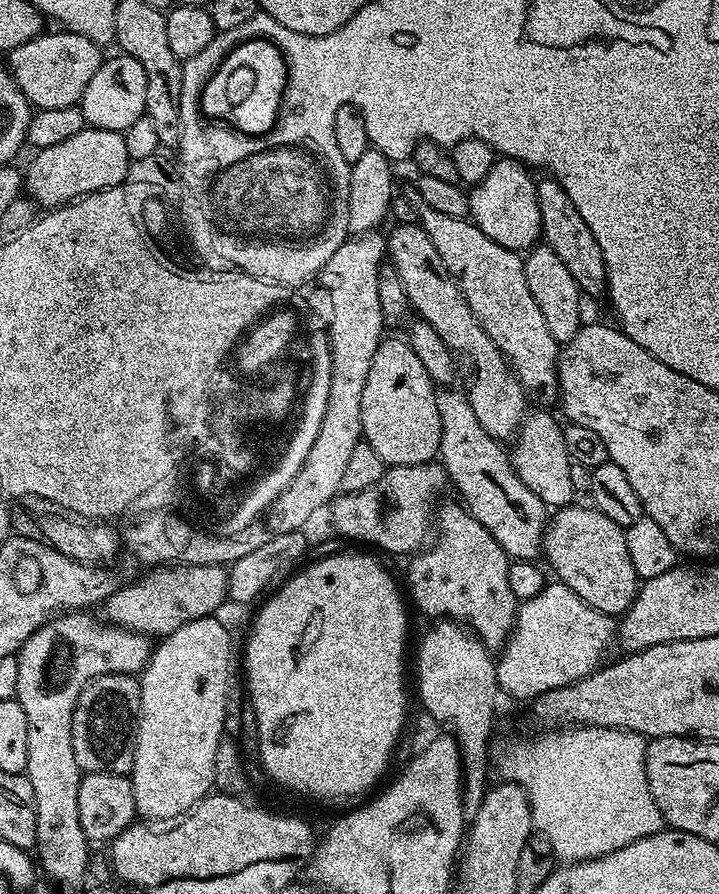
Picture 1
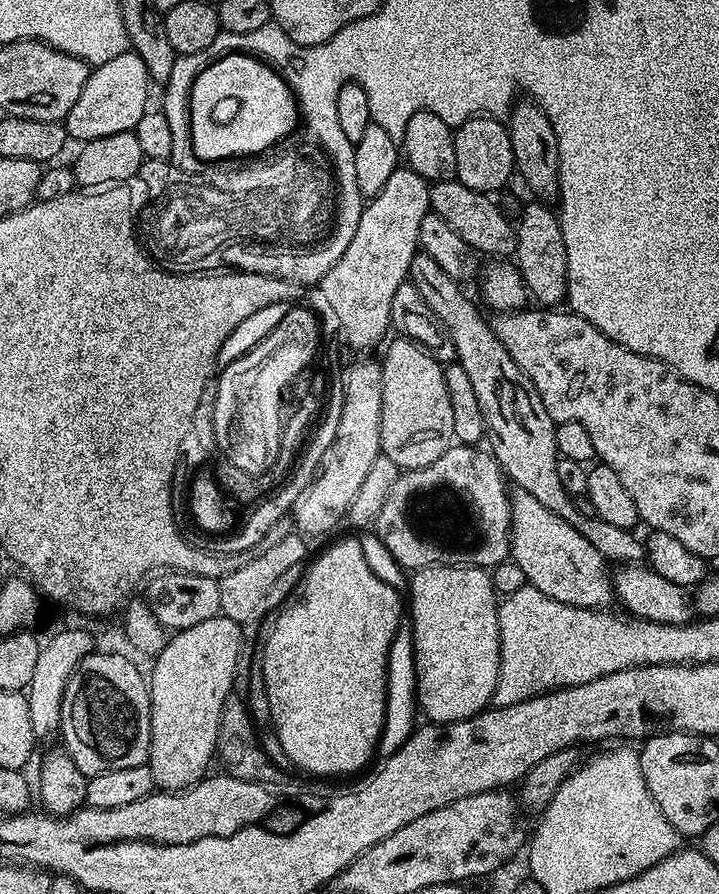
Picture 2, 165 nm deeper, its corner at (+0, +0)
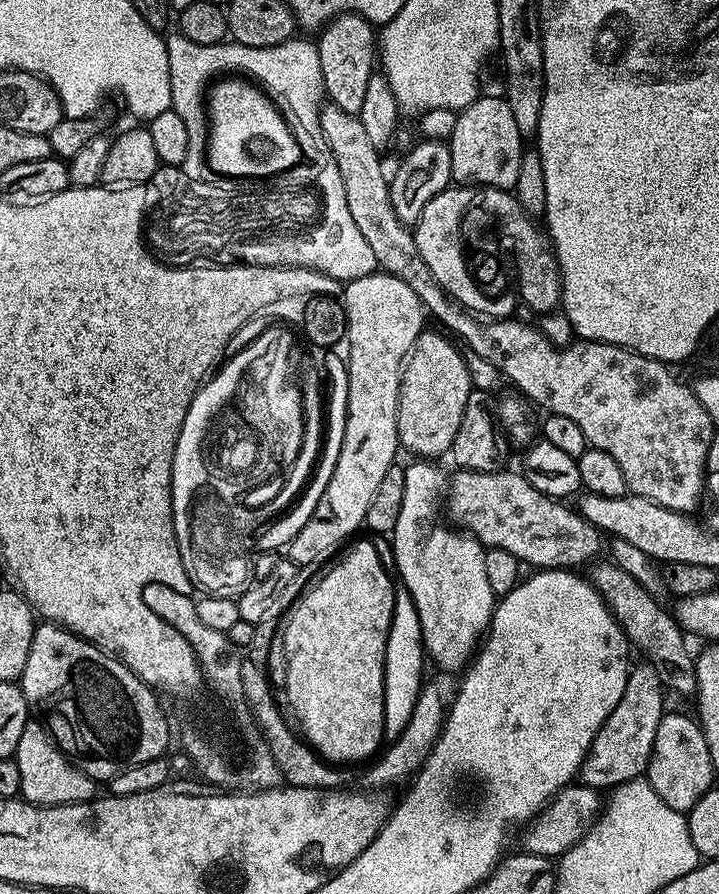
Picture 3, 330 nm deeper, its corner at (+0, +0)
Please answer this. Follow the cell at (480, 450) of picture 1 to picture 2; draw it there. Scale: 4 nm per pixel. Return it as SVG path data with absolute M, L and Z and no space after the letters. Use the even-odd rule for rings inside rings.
M515 487L509 500L512 512L509 553L515 564L522 567L525 581L558 602L599 610L609 607L614 598L612 576L600 552L566 520L547 510L521 488Z

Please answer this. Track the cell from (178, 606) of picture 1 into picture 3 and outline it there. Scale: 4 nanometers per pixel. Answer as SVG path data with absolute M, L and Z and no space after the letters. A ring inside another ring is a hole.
M29 718L26 722L26 726L22 730L22 738L18 738L14 759L20 775L20 796L30 804L42 804L45 806L49 804L82 804L97 795L97 781L93 780L91 776L88 776L78 765L73 764L64 755L64 751L58 747L56 739L52 737L52 733L39 719Z

